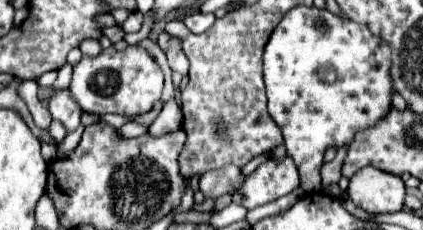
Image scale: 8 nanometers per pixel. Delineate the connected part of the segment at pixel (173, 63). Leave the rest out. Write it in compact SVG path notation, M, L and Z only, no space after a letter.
M172 40L172 46L168 50L168 66L172 72L180 72L180 74L188 74L188 60L180 48L180 44L176 40Z

